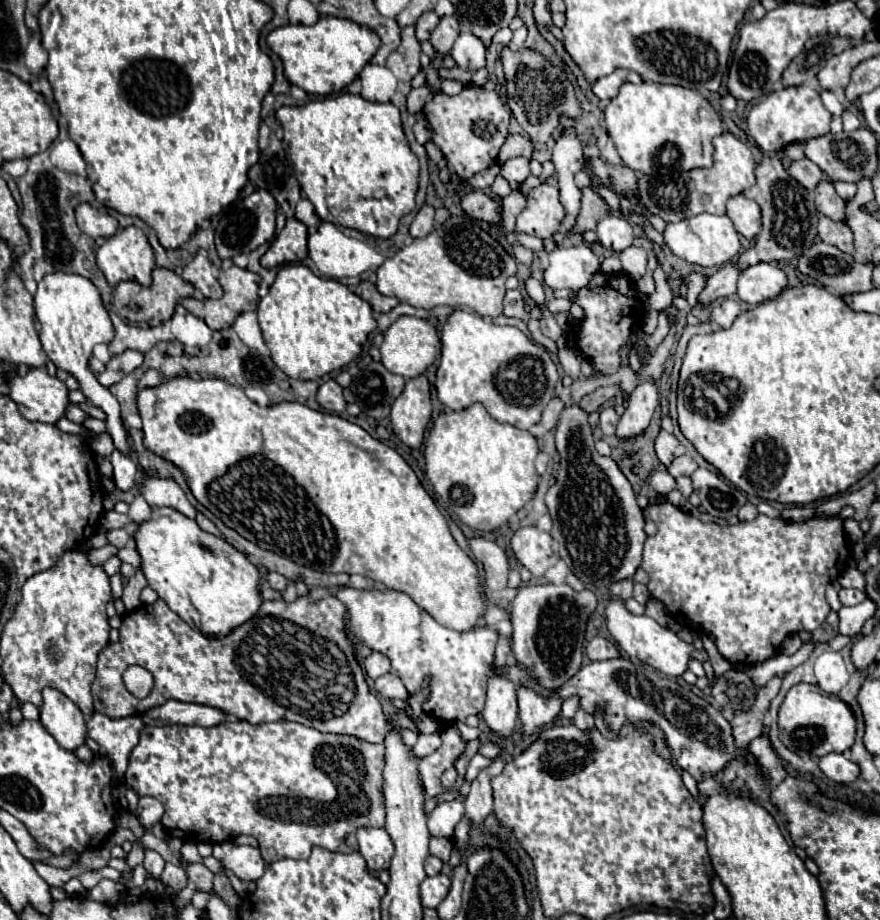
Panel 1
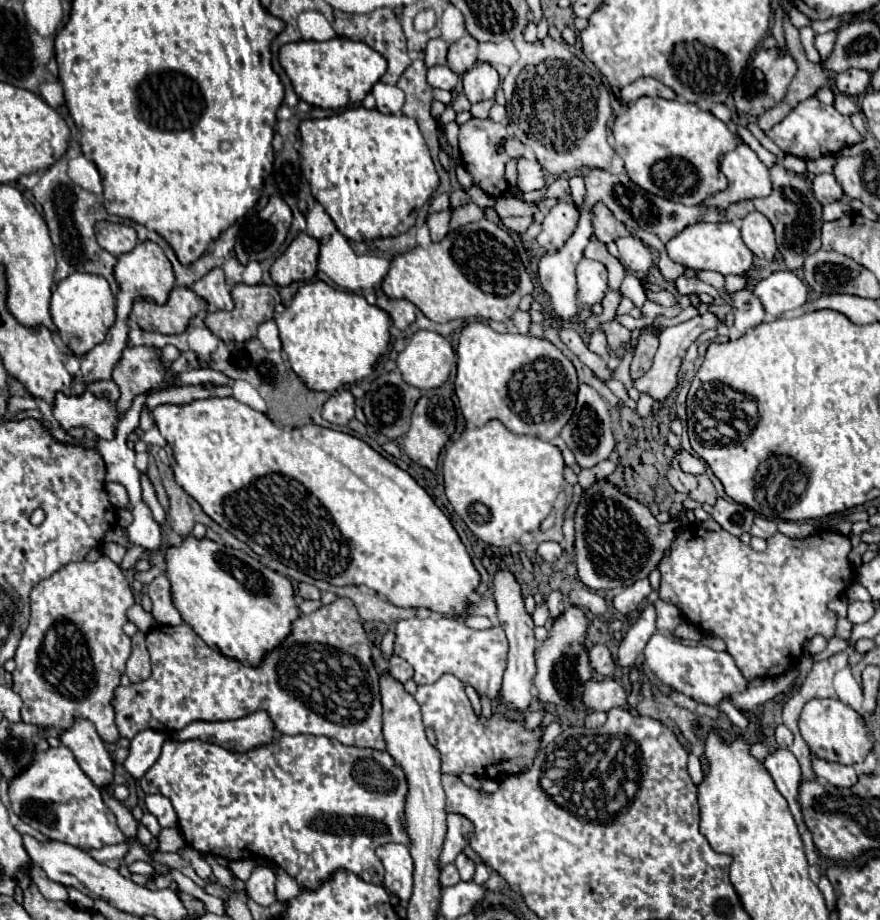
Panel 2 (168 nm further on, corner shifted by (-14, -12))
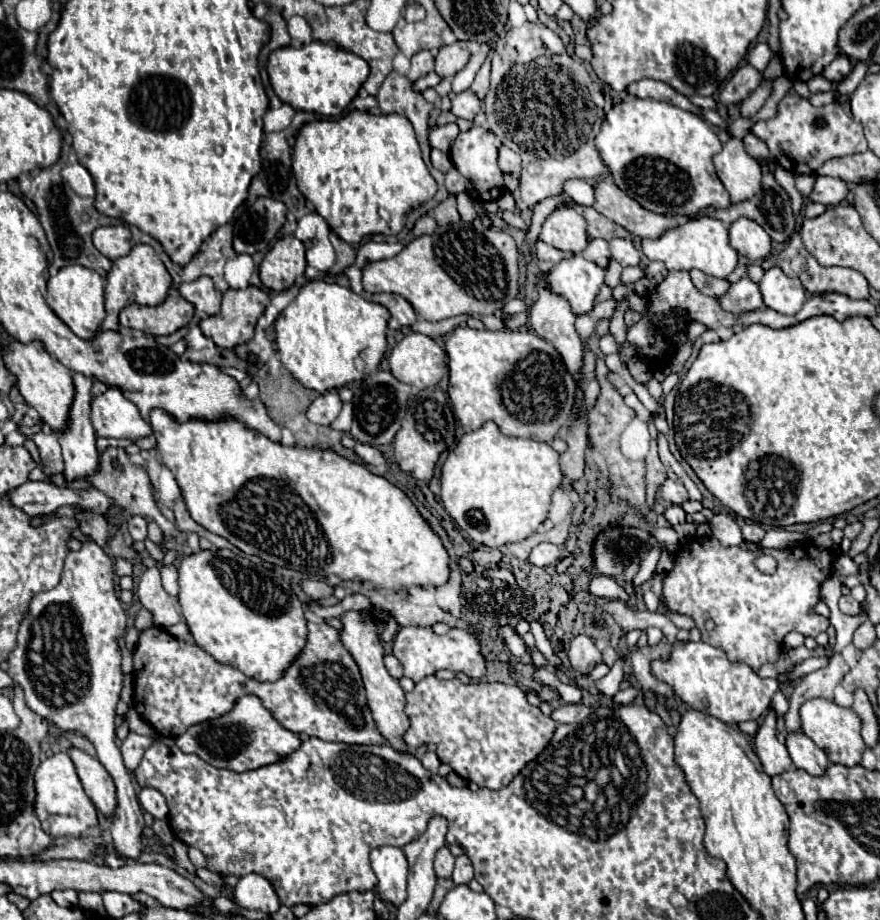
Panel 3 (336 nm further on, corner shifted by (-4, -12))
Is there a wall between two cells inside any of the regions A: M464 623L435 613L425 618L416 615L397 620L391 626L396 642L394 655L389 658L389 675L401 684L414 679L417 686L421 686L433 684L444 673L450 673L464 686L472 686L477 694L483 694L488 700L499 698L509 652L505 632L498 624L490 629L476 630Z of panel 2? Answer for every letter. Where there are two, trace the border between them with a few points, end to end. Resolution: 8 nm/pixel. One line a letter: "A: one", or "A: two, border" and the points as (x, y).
A: two, border (394, 655), (399, 655), (412, 668), (413, 678)

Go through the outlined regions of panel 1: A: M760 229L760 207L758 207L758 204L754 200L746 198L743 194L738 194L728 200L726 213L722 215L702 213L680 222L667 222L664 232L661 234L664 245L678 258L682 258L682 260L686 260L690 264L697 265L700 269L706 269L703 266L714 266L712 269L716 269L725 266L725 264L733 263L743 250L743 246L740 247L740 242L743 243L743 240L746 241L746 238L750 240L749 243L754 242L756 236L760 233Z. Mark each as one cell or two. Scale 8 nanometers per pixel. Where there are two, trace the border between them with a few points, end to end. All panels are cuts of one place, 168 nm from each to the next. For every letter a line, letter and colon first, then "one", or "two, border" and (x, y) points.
A: two, border (724, 213), (733, 226), (742, 240)

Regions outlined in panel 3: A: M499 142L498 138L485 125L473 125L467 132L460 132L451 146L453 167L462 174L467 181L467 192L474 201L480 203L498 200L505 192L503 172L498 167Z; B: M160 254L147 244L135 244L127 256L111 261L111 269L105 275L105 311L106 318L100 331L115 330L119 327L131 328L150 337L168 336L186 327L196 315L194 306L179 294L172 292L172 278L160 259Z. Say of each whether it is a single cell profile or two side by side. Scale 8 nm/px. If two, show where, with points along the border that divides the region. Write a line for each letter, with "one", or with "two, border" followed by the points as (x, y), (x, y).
A: one
B: two, border (170, 292), (156, 305), (135, 302), (126, 305), (117, 315), (120, 326)

